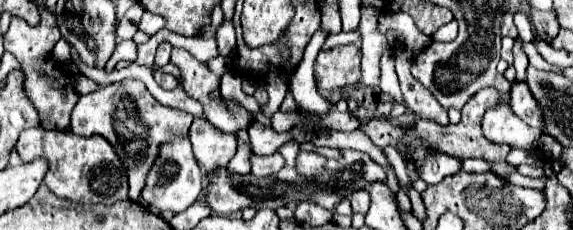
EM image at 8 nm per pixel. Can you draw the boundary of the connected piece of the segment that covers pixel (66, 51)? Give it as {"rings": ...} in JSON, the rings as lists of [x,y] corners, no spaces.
{"rings":[[[60,39],[60,41],[56,43],[56,47],[52,49],[52,57],[54,57],[56,61],[60,61],[60,63],[68,63],[68,61],[70,61],[70,49],[72,49],[72,47],[68,47],[68,41]]]}

